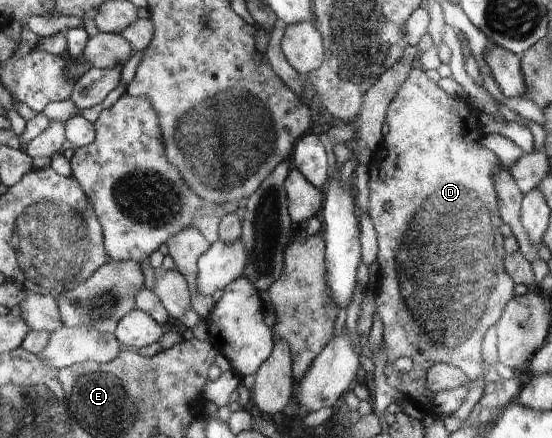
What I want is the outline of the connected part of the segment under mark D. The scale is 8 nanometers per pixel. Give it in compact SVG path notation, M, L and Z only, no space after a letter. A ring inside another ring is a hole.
M417 64L410 68L406 81L398 90L392 103L388 106L386 122L389 127L388 133L383 137L381 144L372 152L371 161L368 165L369 169L369 200L370 205L368 215L372 220L375 232L377 233L377 261L380 264L380 293L376 294L375 313L380 316L383 321L383 349L387 352L387 364L385 375L387 383L392 387L402 391L405 397L416 405L424 405L434 397L444 397L446 401L442 401L442 413L454 413L454 409L458 409L468 390L479 377L484 378L484 370L482 370L481 345L485 333L496 324L502 315L505 305L515 296L515 283L507 274L504 265L505 249L503 246L503 237L499 230L503 221L499 214L499 201L497 196L497 187L495 180L497 173L504 169L500 159L486 148L480 140L484 135L480 135L479 127L479 111L476 111L467 99L461 99L457 96L452 96L437 83L433 82L426 76L426 72ZM399 357L411 357L412 369L408 372L399 371L396 369L396 359ZM438 362L444 362L446 365L453 365L461 369L468 378L469 383L463 386L458 386L458 389L450 389L450 393L434 393L428 391L426 387L427 371L431 365Z

